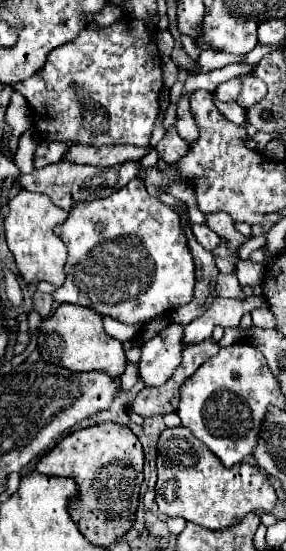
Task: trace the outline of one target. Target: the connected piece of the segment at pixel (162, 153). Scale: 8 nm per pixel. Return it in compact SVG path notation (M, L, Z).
M173 124L173 126L167 130L165 138L163 138L155 148L157 148L157 152L159 152L159 158L163 158L165 162L173 164L173 162L177 162L183 154L187 154L189 142L179 136L177 126Z

